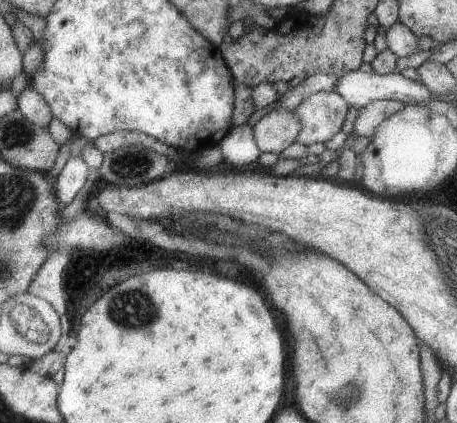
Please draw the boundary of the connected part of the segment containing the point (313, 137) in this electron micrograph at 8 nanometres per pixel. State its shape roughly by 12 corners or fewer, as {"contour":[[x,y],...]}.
{"contour":[[318,91],[292,111],[302,121],[296,142],[308,146],[342,131],[347,100]]}

